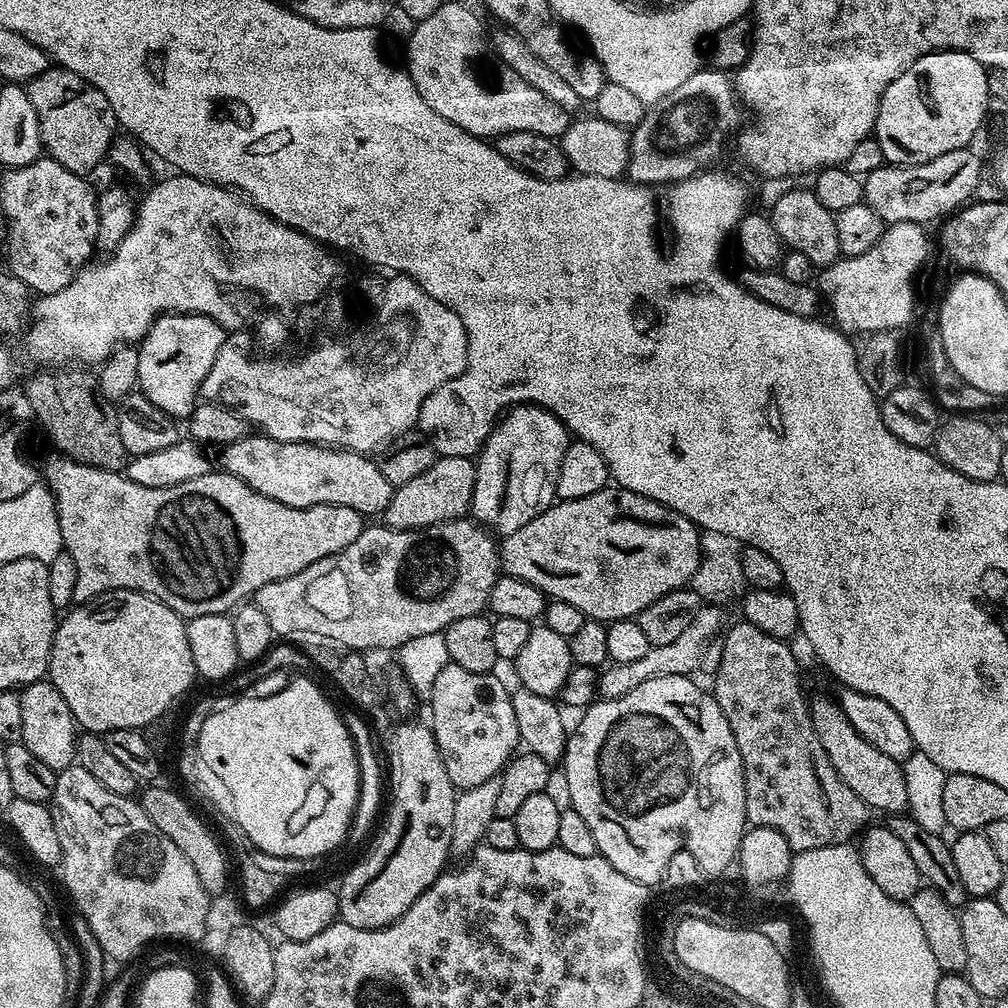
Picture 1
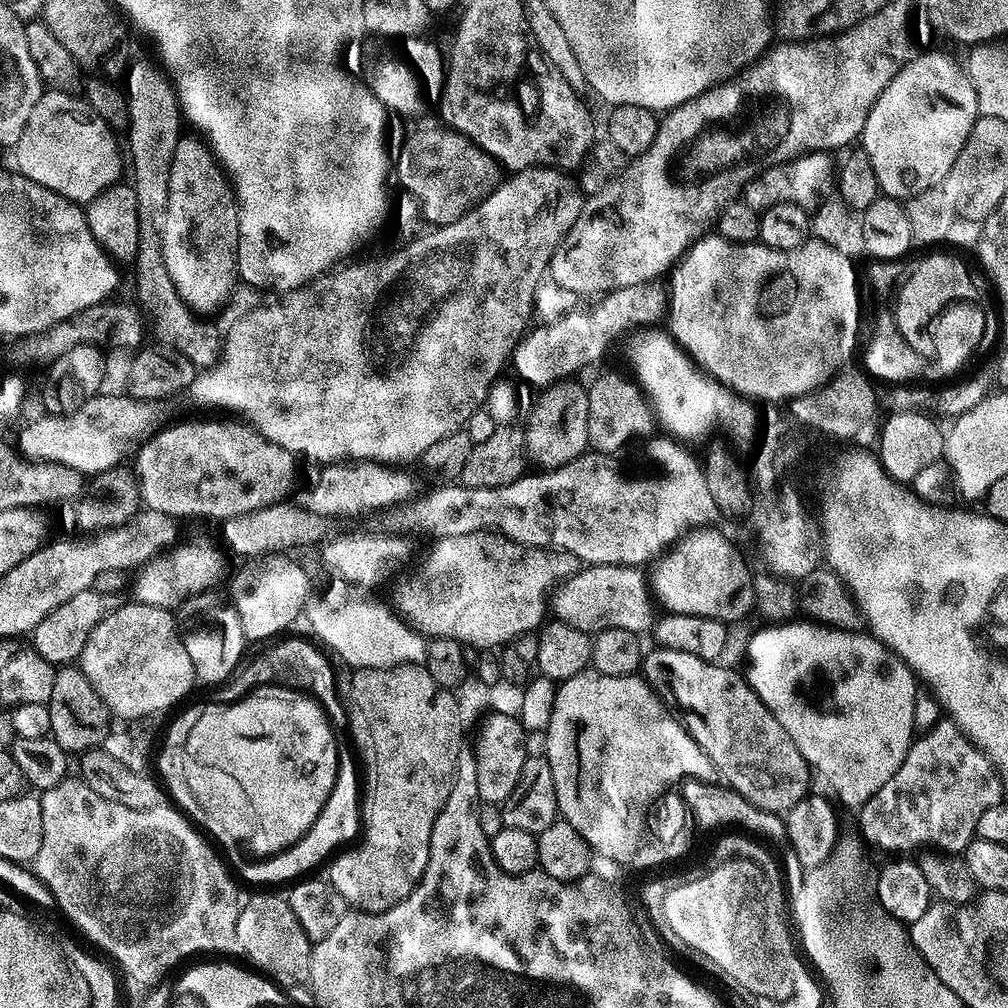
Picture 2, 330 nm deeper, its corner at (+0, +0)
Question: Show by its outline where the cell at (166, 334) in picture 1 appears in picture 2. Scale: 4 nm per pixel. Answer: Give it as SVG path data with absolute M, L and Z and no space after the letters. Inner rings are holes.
M181 138L176 143L174 158L170 166L168 197L164 207L164 219L160 225L160 246L164 265L180 301L197 314L216 312L232 296L238 285L236 255L238 254L238 218L234 196L222 175L221 169L214 163L209 149L203 143Z

